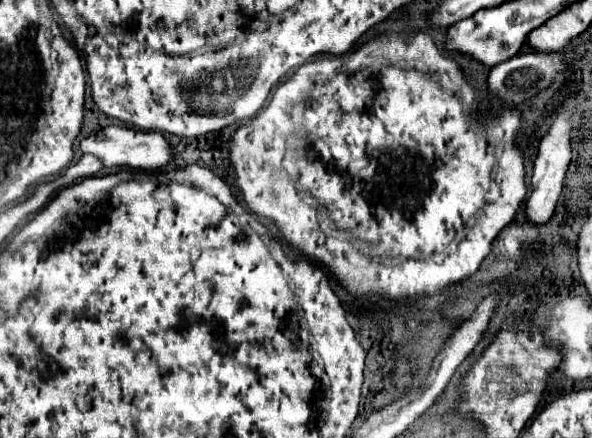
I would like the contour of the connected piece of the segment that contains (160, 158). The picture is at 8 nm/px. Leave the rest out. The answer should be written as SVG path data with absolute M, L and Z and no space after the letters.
M111 125L99 133L85 137L81 141L81 151L97 155L99 159L103 159L105 167L111 167L111 169L125 169L125 167L127 169L159 169L175 159L173 147L167 143L167 139L161 133L139 131L127 125Z

